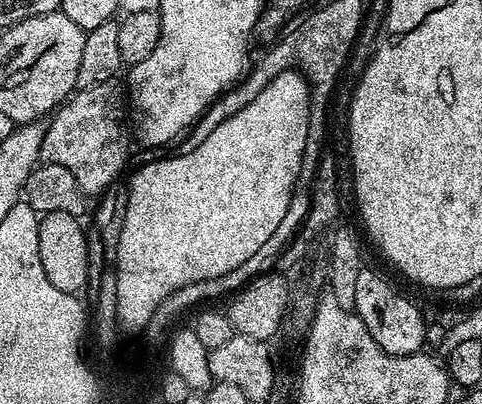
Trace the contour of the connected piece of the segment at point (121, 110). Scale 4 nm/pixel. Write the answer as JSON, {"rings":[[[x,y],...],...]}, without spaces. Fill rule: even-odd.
{"rings":[[[110,81],[78,90],[48,120],[41,159],[71,169],[86,196],[100,196],[106,187],[114,186],[113,178],[124,169],[129,155],[131,131],[125,128],[125,119],[127,123],[127,99],[122,84],[120,87],[117,81]]]}

